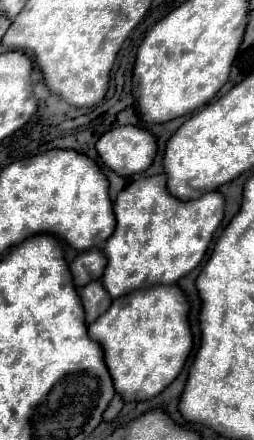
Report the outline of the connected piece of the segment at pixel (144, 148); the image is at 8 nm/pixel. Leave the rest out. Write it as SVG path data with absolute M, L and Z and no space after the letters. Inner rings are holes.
M120 126L106 132L96 142L98 158L118 176L144 172L156 154L156 140L150 132L136 126Z

